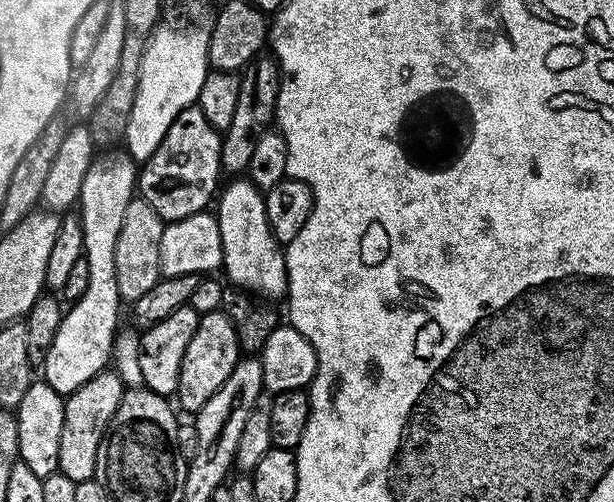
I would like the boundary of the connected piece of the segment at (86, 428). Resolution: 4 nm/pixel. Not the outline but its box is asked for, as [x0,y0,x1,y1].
[58,369,126,484]

